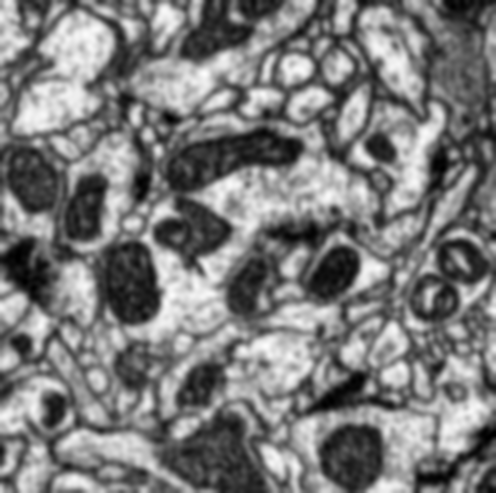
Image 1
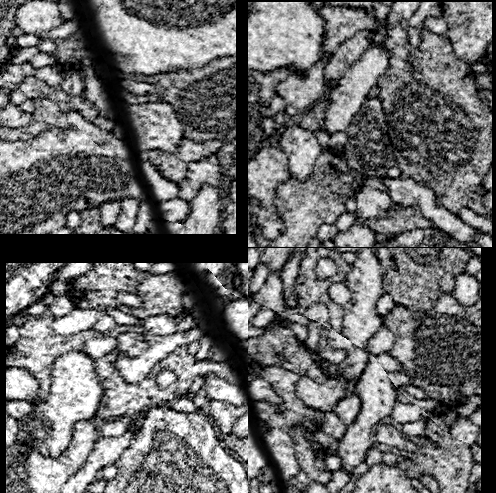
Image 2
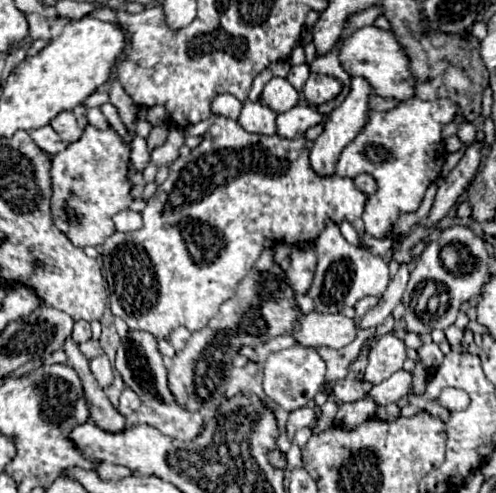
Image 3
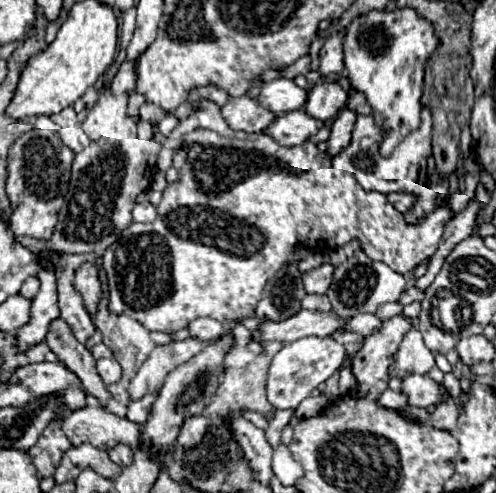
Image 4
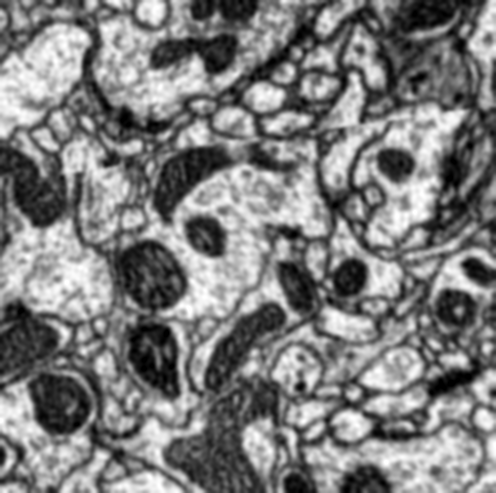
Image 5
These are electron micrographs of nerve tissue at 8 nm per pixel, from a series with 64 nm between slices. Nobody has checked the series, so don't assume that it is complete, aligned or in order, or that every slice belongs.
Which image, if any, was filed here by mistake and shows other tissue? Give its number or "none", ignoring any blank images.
2

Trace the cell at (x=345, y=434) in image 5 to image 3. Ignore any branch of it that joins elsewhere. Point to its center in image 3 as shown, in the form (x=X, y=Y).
(x=350, y=416)

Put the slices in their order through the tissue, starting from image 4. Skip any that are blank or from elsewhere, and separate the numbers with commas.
4, 1, 3, 5

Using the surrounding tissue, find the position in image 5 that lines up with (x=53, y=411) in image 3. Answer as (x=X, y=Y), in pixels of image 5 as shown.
(x=59, y=410)

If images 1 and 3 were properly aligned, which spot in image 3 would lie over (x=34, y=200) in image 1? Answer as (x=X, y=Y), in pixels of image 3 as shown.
(x=17, y=196)

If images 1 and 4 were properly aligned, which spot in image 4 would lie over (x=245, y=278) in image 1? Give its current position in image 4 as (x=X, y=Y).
(x=285, y=286)

